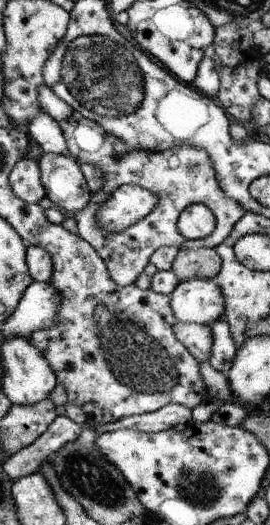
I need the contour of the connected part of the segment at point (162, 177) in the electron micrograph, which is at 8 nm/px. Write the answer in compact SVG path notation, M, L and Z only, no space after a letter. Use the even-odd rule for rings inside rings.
M42 85L39 89L39 98L41 111L49 114L60 125L68 152L74 158L80 160L80 163L88 162L88 164L94 164L94 168L100 168L106 187L112 188L129 184L140 185L158 196L158 204L148 216L145 216L136 224L128 226L126 230L122 230L118 234L104 232L102 228L98 228L98 222L96 222L96 209L100 201L106 197L105 189L100 190L96 195L92 192L90 204L81 213L73 215L77 222L77 234L86 239L90 246L95 247L98 254L105 259L109 274L118 286L134 285L136 278L148 266L150 256L153 256L161 247L179 249L206 247L215 249L232 232L234 224L246 214L245 207L237 199L230 198L222 190L216 176L213 160L208 151L202 150L202 148L194 148L194 146L174 146L174 148L162 150L162 152L132 150L130 146L126 146L126 142L118 140L114 134L108 134L100 124L82 116L69 103L64 102L62 98L58 98L51 87ZM192 203L203 203L216 218L214 232L200 240L186 240L178 232L179 216L182 214L182 210L188 208Z

